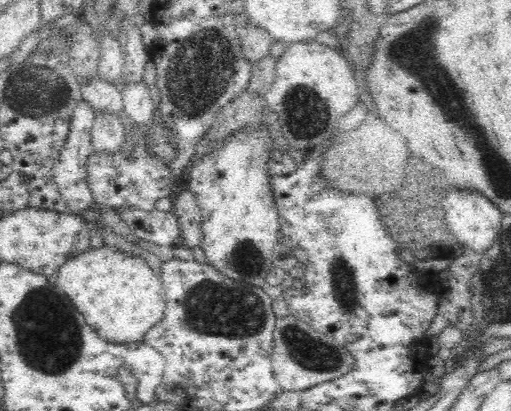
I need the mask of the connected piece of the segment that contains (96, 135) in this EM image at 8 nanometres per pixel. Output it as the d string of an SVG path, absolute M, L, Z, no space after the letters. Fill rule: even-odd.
M96 112L90 135L94 154L115 154L121 150L121 143L125 140L125 117L119 114L99 114Z

